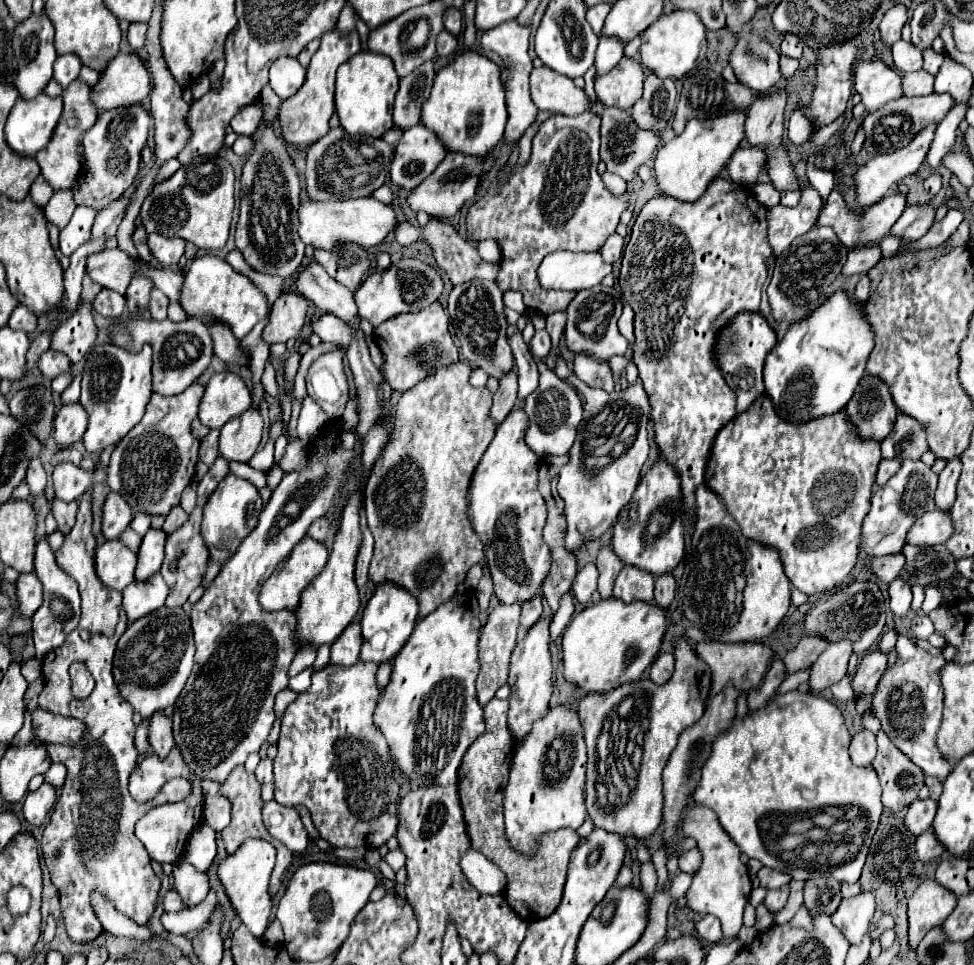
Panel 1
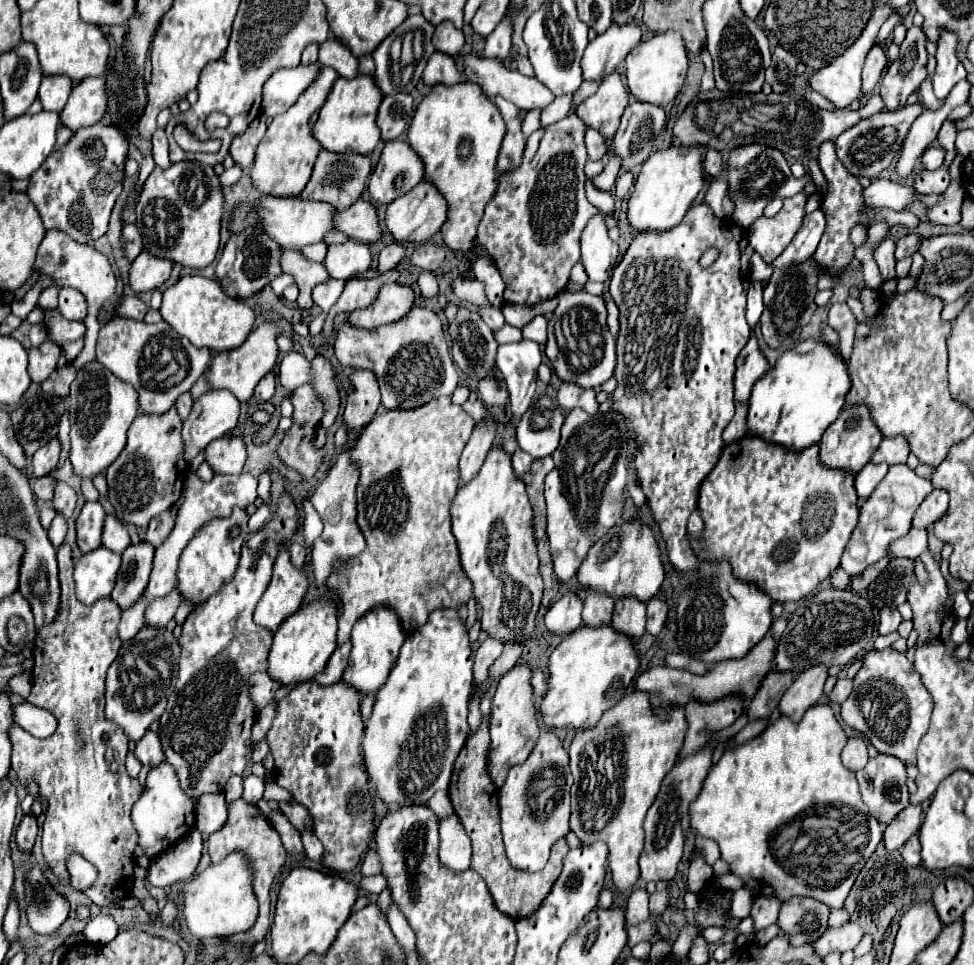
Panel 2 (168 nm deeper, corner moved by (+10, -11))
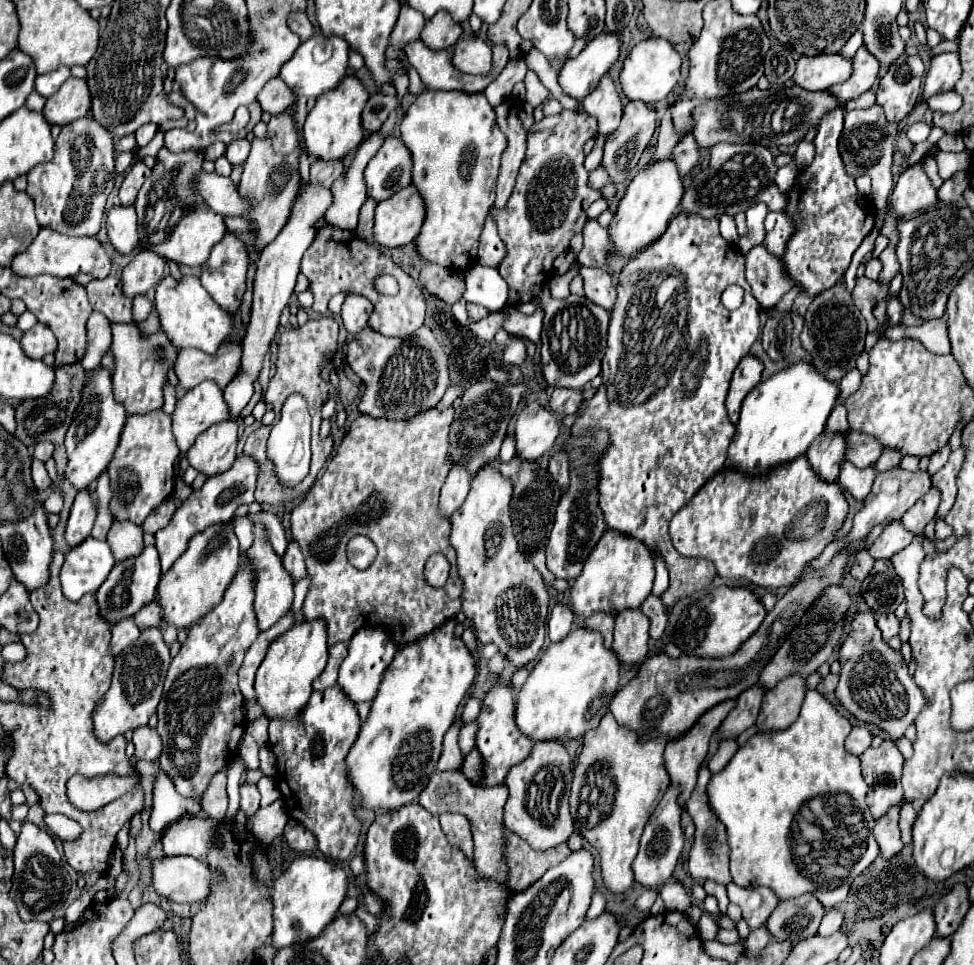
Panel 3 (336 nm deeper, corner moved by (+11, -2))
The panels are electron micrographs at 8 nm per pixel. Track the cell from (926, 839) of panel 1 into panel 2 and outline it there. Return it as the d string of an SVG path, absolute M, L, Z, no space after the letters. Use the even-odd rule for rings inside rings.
M912 835L900 849L904 861L908 865L920 865L920 841L918 841L918 835Z

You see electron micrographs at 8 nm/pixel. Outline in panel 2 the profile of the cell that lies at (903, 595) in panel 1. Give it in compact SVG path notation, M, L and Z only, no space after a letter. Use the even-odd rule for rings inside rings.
M884 607L880 613L880 625L878 625L878 633L880 635L888 635L894 633L898 629L898 625L902 623L902 615L898 613L896 607Z

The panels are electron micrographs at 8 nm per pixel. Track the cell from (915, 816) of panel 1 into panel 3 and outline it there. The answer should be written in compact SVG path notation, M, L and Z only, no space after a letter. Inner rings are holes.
M901 802L893 808L889 808L889 812L877 820L875 824L875 838L879 842L879 848L881 848L881 856L885 858L891 858L895 856L901 848L903 848L903 842L901 842L901 836L899 836L899 812L901 812Z

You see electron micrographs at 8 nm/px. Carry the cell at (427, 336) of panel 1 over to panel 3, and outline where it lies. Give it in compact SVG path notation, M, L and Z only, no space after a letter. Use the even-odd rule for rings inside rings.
M425 324L407 340L387 338L369 326L361 334L347 334L347 362L365 384L359 410L373 418L411 418L421 410L437 406L449 386L447 354Z

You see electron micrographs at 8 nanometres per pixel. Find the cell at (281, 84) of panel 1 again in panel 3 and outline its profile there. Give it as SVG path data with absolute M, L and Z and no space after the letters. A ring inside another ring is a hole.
M313 36L305 42L299 44L299 48L295 50L293 58L289 58L289 62L285 62L285 66L281 66L279 70L279 78L293 90L293 94L299 96L307 96L307 98L317 98L329 90L333 90L339 80L347 74L347 52L349 52L349 44L341 38L329 38L329 36Z

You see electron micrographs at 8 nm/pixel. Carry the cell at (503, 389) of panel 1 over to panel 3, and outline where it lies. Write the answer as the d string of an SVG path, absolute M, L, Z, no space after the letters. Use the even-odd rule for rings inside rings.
M465 464L453 466L449 470L449 476L441 488L441 500L439 500L439 510L443 516L451 516L465 500L471 484L471 474L465 470Z

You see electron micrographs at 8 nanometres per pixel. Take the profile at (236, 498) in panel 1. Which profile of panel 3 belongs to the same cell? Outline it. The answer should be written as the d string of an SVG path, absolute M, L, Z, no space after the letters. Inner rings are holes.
M233 520L213 524L203 532L195 534L189 540L185 554L181 554L181 558L171 566L171 570L161 576L157 594L163 606L163 620L175 624L177 628L187 628L193 622L197 622L201 616L205 616L213 606L221 602L225 588L239 570L239 564L241 550L239 540L233 532Z

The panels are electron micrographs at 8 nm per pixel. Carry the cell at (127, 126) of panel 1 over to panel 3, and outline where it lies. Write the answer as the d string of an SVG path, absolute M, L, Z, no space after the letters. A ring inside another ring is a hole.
M85 116L67 126L63 126L59 138L55 140L55 156L51 162L35 166L29 174L27 194L35 200L35 212L41 226L53 228L69 236L95 236L101 228L105 216L105 202L115 186L115 144L113 134L105 126L97 126L93 118Z

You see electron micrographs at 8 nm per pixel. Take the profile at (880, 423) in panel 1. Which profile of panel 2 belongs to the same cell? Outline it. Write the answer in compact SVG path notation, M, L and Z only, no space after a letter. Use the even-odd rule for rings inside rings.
M846 405L840 417L828 427L826 435L820 441L820 463L824 467L858 473L870 461L880 441L882 441L882 433L872 423L868 407L866 405Z

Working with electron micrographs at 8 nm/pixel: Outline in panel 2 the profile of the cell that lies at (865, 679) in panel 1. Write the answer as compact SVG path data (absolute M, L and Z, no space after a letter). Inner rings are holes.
M848 677L838 679L836 687L828 693L828 699L830 699L832 703L842 703L842 701L850 695L850 691L852 691L852 679L848 679Z

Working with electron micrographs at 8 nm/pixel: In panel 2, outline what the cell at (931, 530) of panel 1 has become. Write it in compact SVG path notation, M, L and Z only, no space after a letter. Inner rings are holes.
M910 529L902 539L890 543L890 555L892 557L906 557L916 559L922 555L922 551L928 547L928 531L926 529Z

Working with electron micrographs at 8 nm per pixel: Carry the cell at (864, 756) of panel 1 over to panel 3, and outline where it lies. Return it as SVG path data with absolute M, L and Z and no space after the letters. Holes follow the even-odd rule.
M855 726L851 730L851 734L847 736L847 740L845 740L845 750L855 754L855 756L861 756L863 750L867 750L871 746L871 740L873 740L873 736L871 736L871 732L867 728Z

